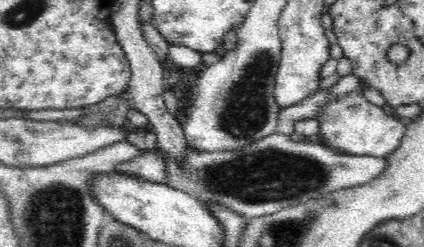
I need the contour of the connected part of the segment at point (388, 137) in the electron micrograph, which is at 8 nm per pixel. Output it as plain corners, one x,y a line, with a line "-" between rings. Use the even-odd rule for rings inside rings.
355,90
327,102
320,109
317,120
323,145
343,154
384,158
389,157
401,143
408,122
396,115
385,114
381,106
373,105
363,96
363,90

